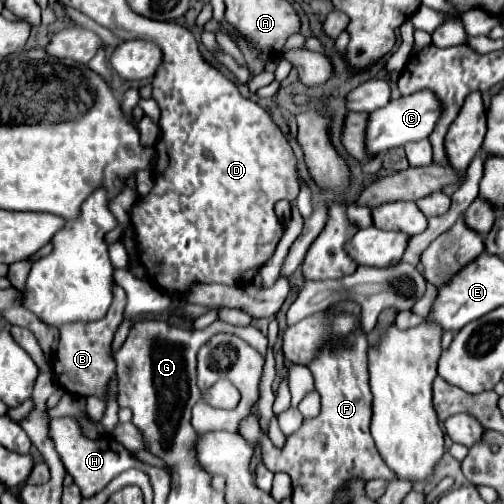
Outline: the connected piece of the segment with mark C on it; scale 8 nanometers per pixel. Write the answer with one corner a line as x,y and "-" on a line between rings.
416,92
406,98
390,100
386,108
378,108
368,114
368,136
366,136
366,158
384,154
390,148
404,146
406,142
416,142
428,138
432,128
440,118
440,104
432,92

